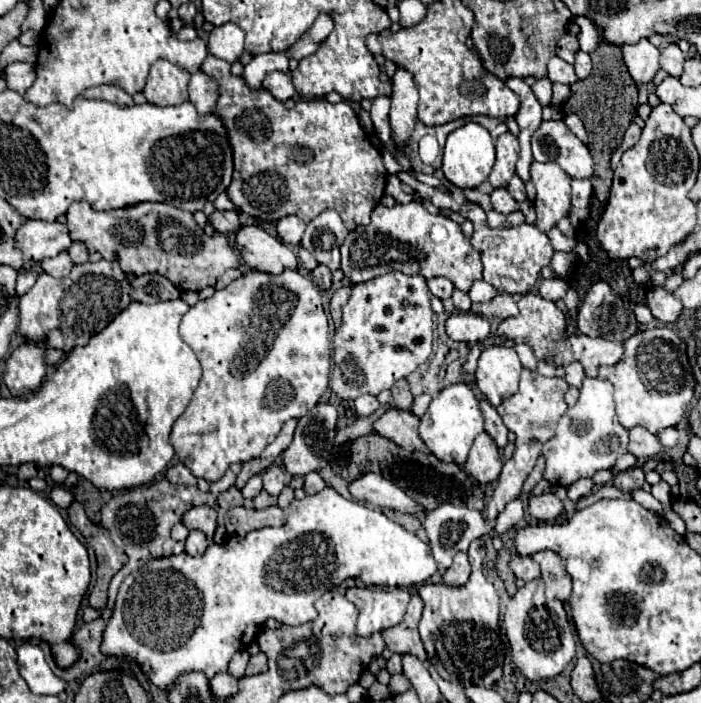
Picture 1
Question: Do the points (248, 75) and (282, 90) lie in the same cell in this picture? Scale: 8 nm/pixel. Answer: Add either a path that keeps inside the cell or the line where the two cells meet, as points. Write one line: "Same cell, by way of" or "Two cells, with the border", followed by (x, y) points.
Two cells, with the border (262, 89), (262, 83), (263, 80), (265, 80), (266, 73), (276, 71), (290, 72)

